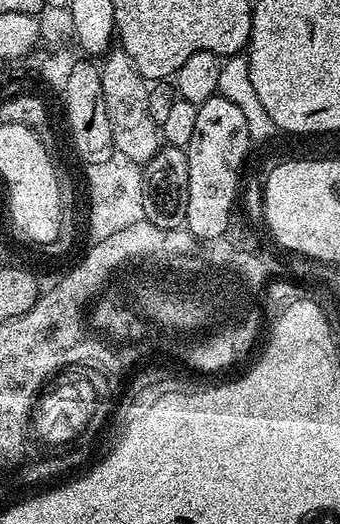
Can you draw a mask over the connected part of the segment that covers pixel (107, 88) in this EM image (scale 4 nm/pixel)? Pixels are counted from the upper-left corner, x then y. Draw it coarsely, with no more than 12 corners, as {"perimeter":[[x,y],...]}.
{"perimeter":[[115,47],[99,65],[116,154],[142,167],[161,148],[149,83]]}

